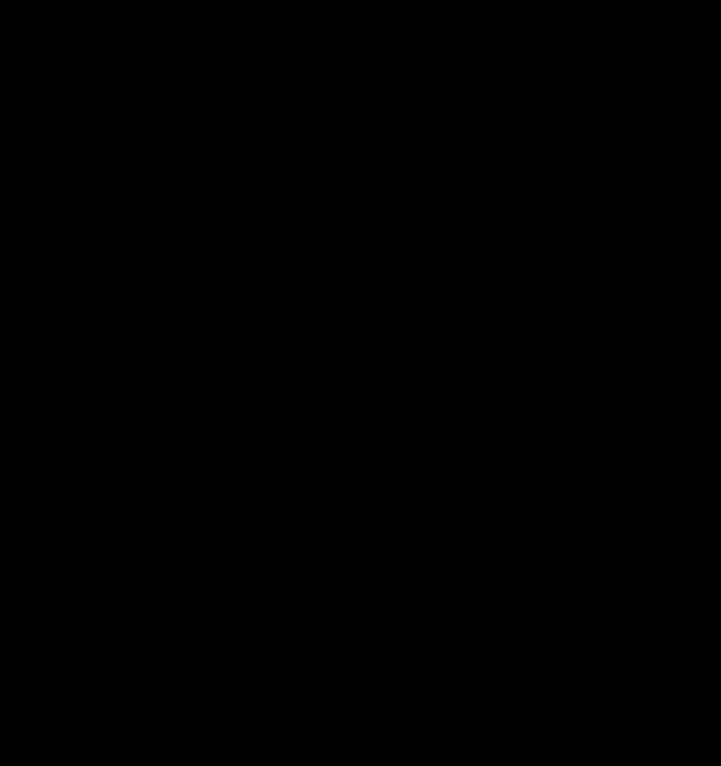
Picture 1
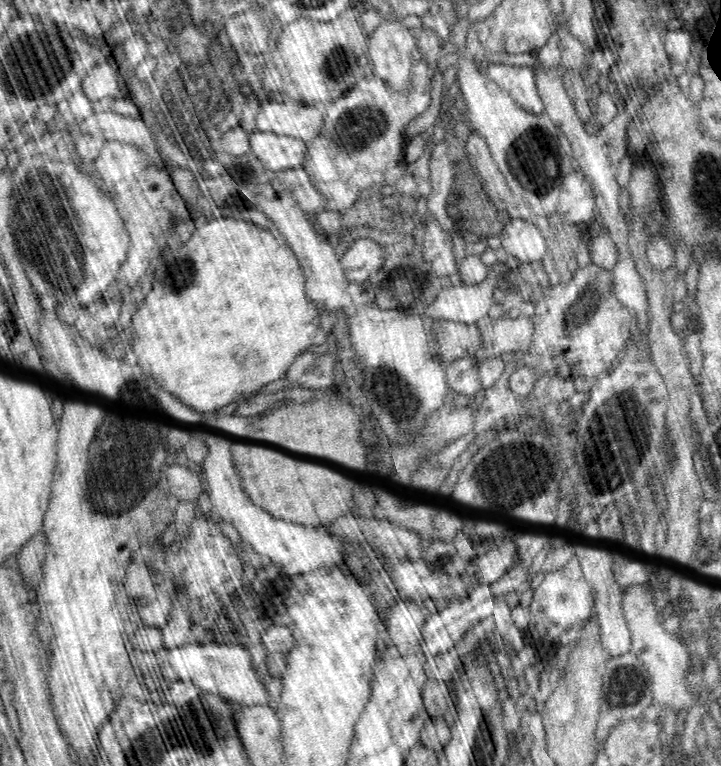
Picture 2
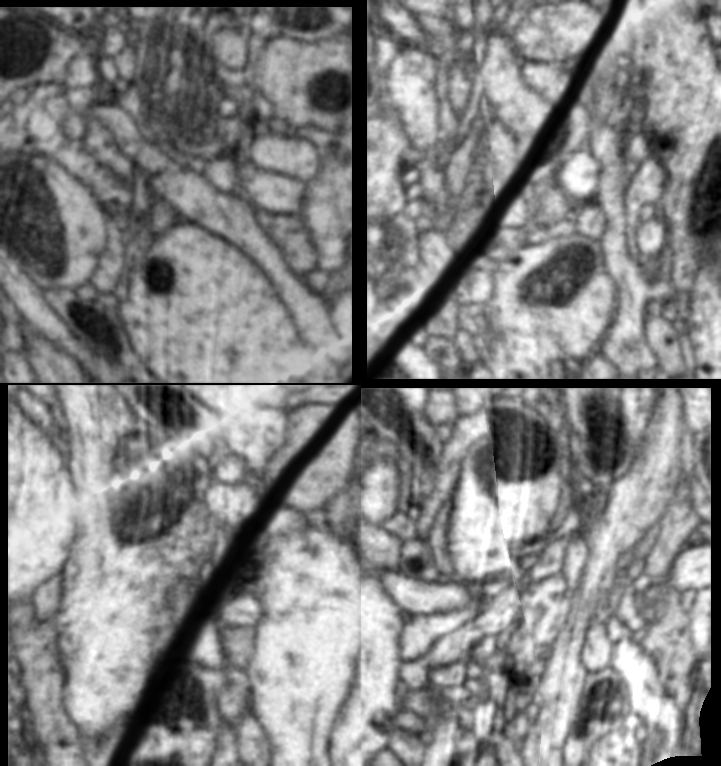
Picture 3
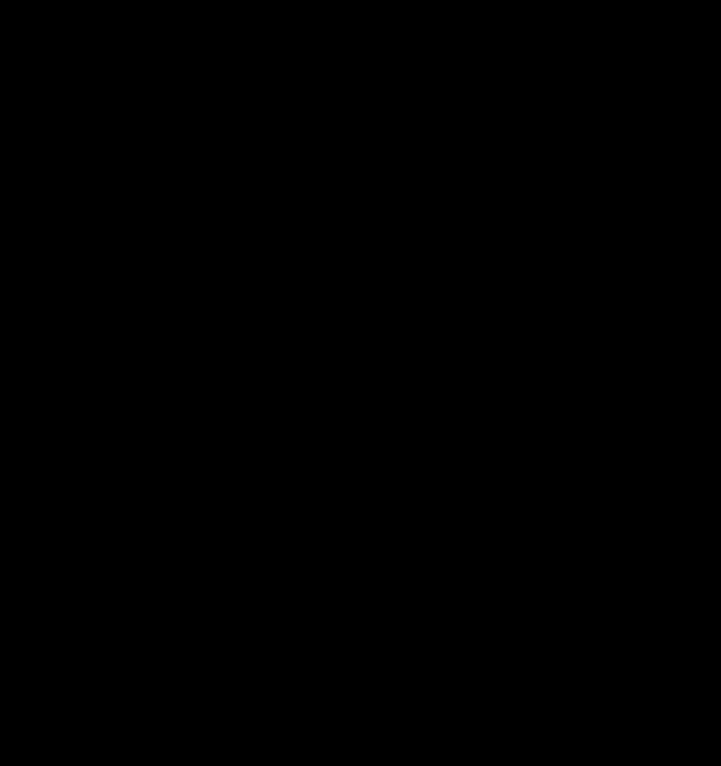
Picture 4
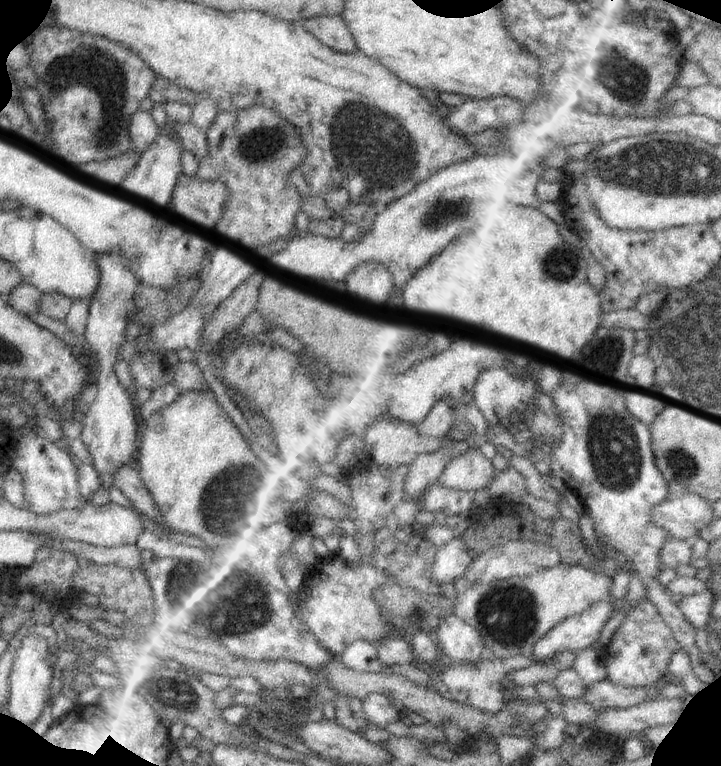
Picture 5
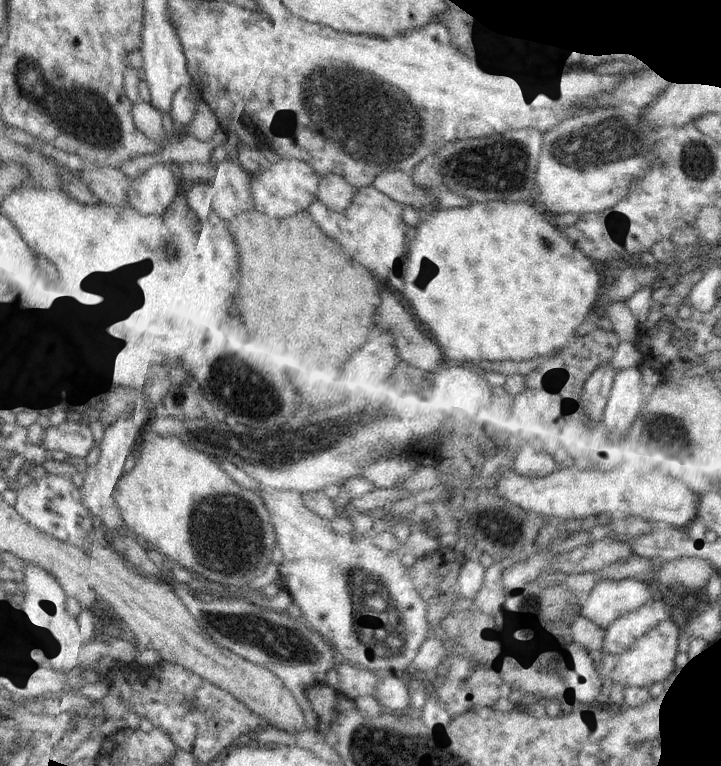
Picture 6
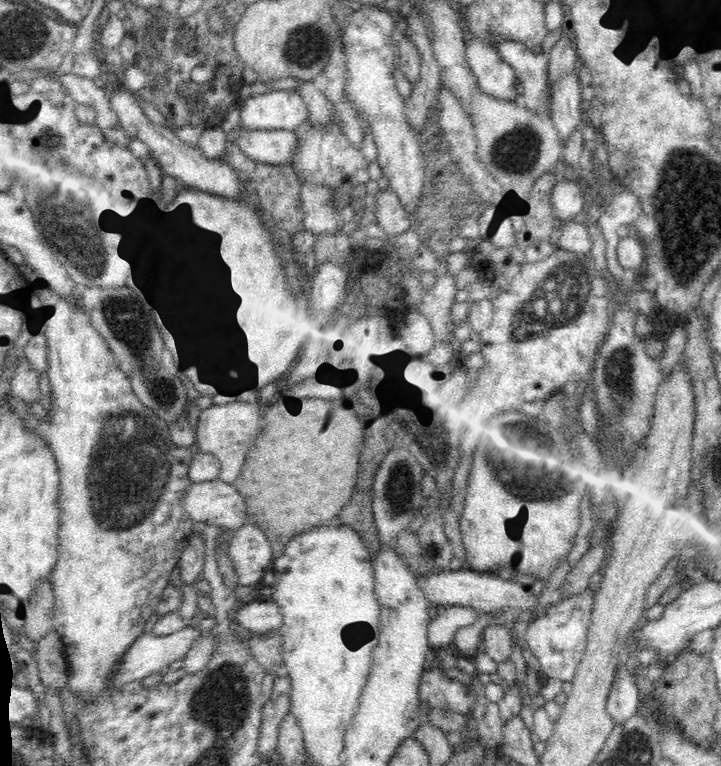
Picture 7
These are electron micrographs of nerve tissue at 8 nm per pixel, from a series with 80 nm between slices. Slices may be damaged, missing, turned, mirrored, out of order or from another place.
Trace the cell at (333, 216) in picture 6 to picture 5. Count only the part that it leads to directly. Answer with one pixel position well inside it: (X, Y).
(369, 289)

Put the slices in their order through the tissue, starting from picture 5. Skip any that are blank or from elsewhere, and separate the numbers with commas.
5, 2, 3, 7, 6

